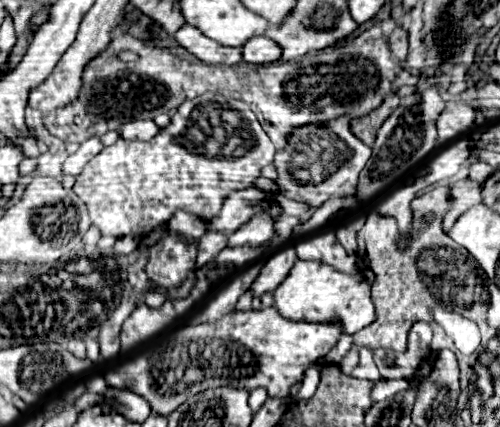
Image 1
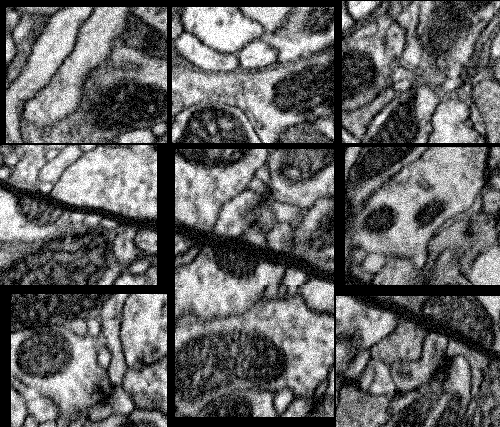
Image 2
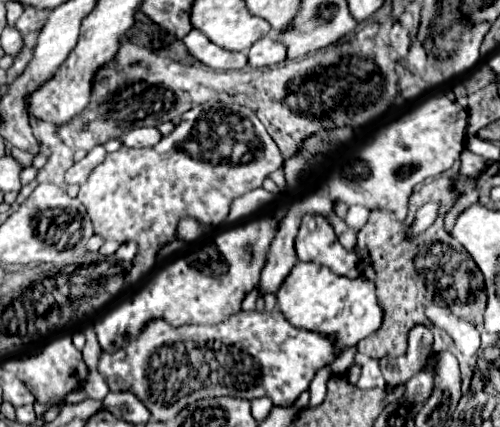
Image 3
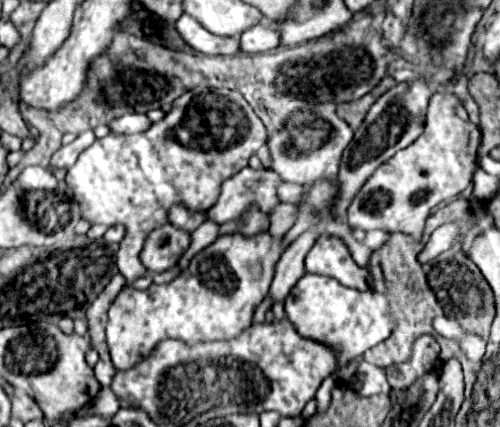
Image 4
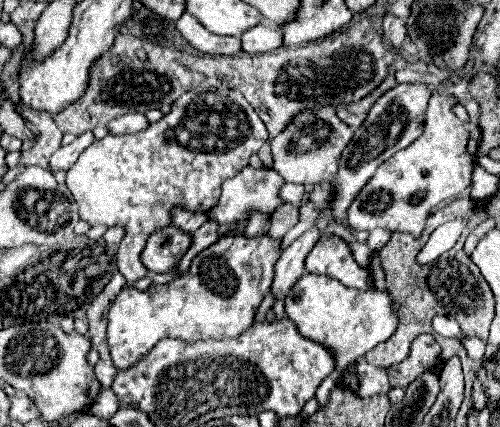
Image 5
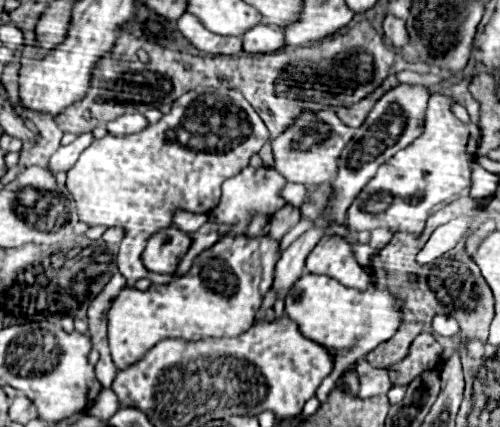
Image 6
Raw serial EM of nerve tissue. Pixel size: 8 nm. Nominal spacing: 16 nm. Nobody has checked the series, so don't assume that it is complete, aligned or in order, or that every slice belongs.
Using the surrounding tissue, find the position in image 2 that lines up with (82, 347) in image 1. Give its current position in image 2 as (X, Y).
(83, 326)

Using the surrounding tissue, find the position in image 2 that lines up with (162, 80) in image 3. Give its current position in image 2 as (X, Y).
(154, 81)

